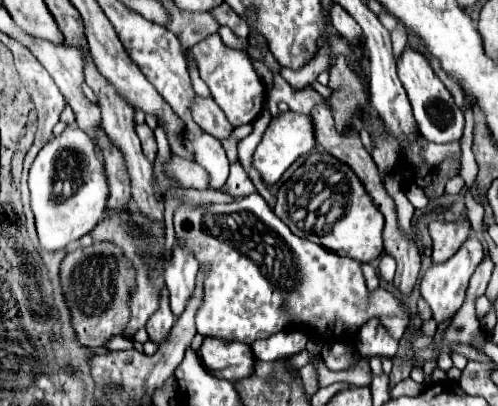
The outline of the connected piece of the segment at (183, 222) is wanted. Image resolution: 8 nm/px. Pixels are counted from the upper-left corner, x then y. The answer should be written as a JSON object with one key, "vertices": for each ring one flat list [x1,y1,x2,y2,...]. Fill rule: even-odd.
{"vertices":[[258,192,250,194,250,196,244,196,244,198,238,198,238,200,230,202,230,204,180,204,174,210,174,230,176,230,174,248,192,252,194,258,200,262,200,266,202,268,206,266,204,298,202,298,202,306,196,312,196,328,198,328,198,334,202,334,202,336,214,336,214,338,238,340,238,342,244,342,244,344,252,344,252,342,256,342,260,338,270,338,272,334,278,334,282,330,304,330,304,332,314,330,318,336,336,336,336,338,340,338,344,334,356,334,372,318,380,320,380,324,390,332,390,336,394,340,400,340,404,330,406,330,406,324,408,324,406,308,384,288,368,290,368,286,364,282,364,276,362,276,362,270,360,270,360,262,350,260,348,257,338,256,338,254,332,254,332,252,326,252,326,248,322,248,322,246,318,246,318,244,314,244,310,240,302,240,302,238,294,236,290,232,290,228,274,214,274,210,268,206,268,202]]}

